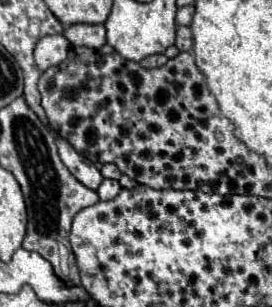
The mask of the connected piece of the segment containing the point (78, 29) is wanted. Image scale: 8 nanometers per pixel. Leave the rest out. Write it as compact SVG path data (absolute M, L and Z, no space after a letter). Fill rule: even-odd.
M71 24L63 28L63 36L71 42L71 46L87 46L101 48L105 44L105 26L103 24Z

